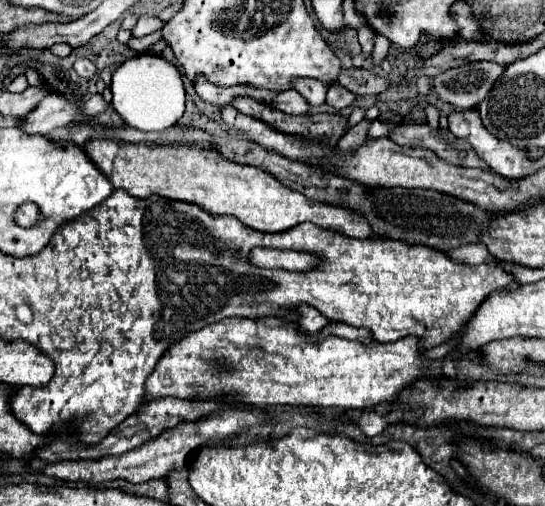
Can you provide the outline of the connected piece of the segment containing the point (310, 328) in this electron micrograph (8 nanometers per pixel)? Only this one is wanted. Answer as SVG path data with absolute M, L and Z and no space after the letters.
M298 307L298 311L302 311L300 321L298 321L300 329L306 331L308 335L320 335L328 319L324 319L314 307Z

